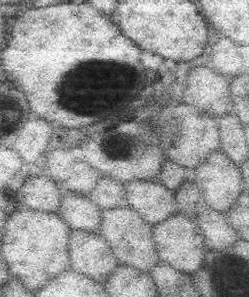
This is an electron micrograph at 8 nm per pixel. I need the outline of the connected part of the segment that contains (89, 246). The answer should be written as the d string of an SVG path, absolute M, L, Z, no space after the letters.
M71 231L69 233L69 259L71 267L83 275L89 275L95 281L103 281L105 275L115 265L115 257L109 253L109 247L101 235Z

